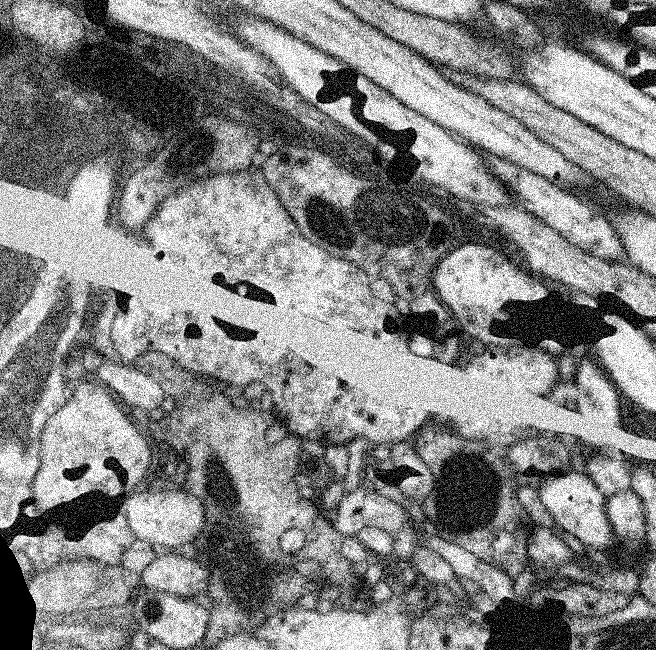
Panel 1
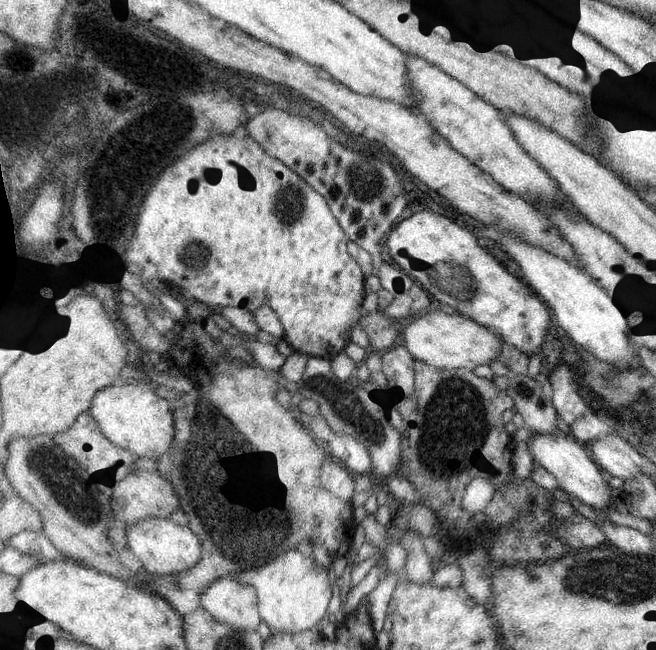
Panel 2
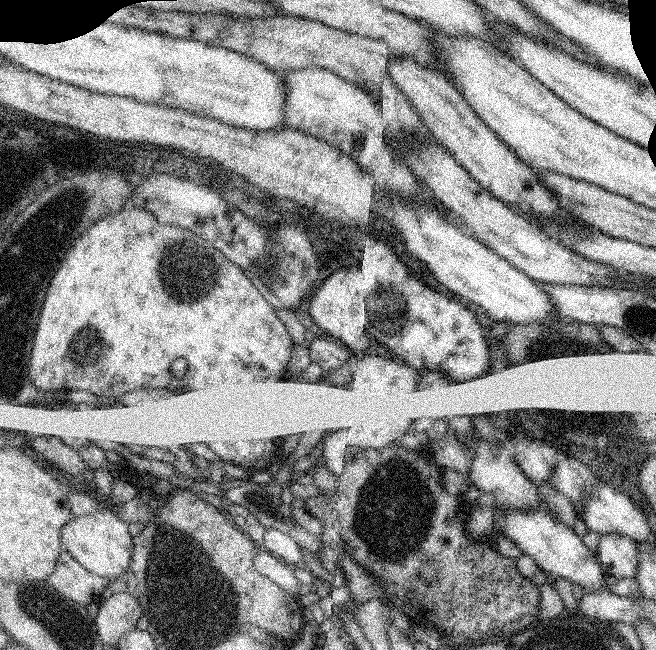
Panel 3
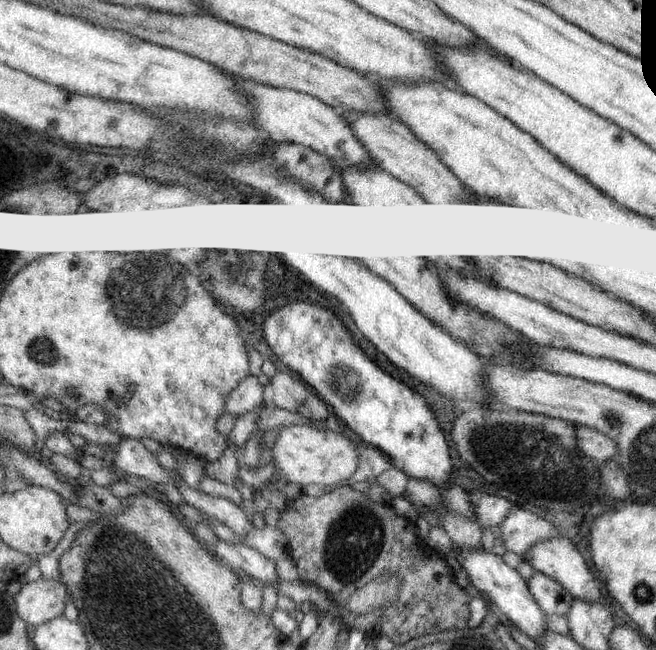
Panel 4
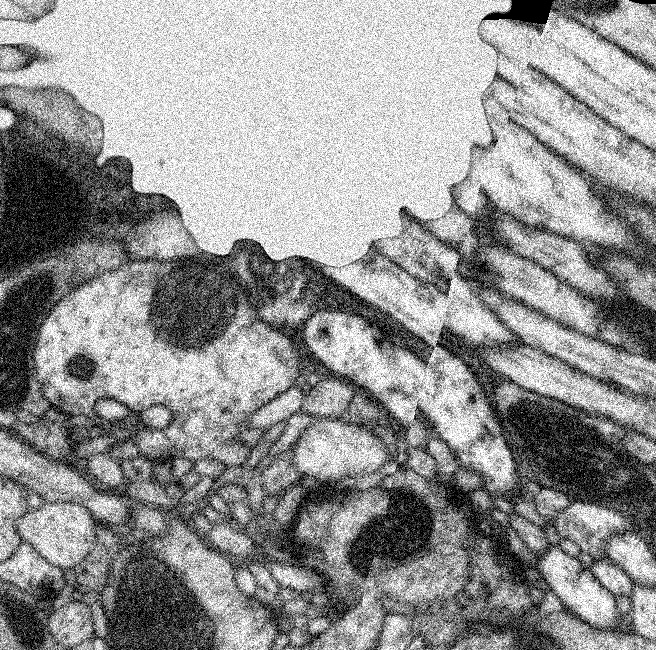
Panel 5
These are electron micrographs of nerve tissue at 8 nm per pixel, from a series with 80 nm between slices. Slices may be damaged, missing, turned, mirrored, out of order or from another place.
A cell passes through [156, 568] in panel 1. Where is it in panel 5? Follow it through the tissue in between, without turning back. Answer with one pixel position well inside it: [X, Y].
[73, 624]

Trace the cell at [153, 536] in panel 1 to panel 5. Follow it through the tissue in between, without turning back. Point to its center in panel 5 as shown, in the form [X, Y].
[64, 532]

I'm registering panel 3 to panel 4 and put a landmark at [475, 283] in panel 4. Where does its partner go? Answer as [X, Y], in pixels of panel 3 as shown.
[521, 200]

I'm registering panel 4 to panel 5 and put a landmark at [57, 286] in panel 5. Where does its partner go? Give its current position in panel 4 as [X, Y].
[7, 263]

